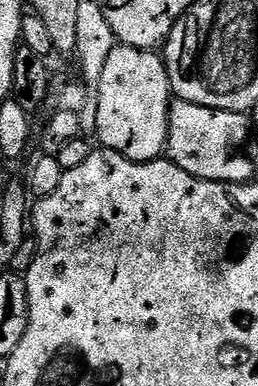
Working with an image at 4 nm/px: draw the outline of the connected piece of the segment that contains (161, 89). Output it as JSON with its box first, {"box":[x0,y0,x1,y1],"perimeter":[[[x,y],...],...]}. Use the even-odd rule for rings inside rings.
{"box":[95,44,174,162],"perimeter":[[[117,44],[107,57],[101,84],[98,86],[98,120],[95,137],[106,150],[118,152],[131,162],[154,162],[165,153],[168,144],[168,109],[174,105],[172,85],[157,51],[139,50]]]}

